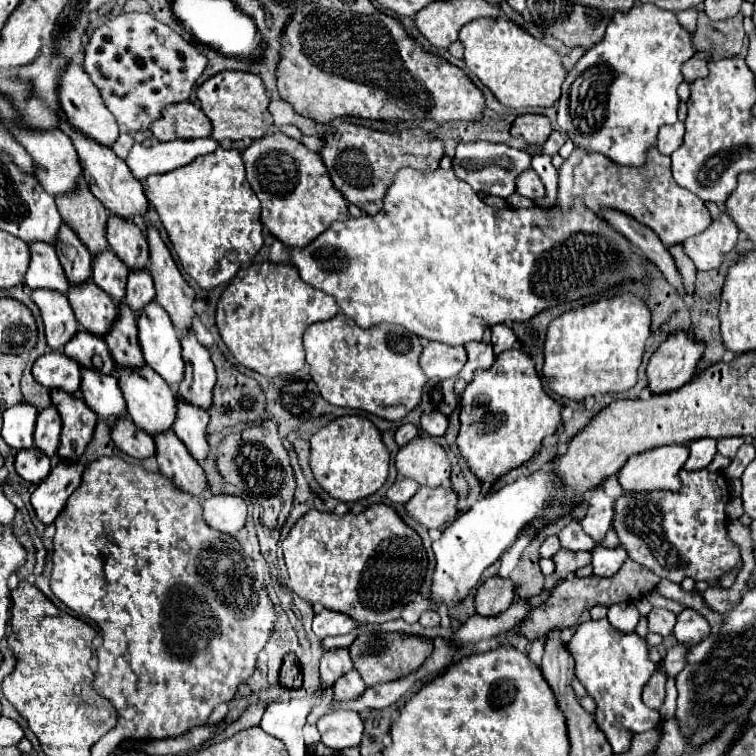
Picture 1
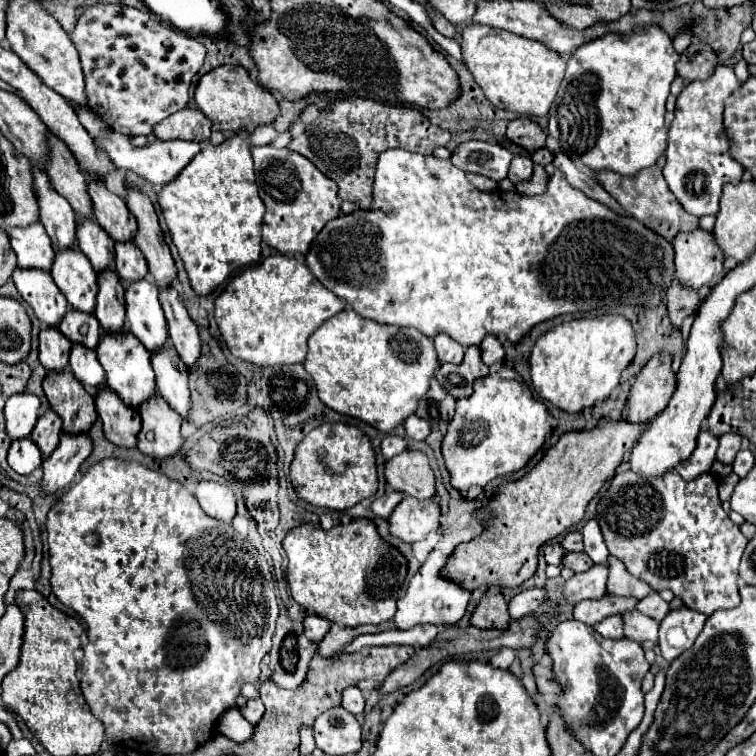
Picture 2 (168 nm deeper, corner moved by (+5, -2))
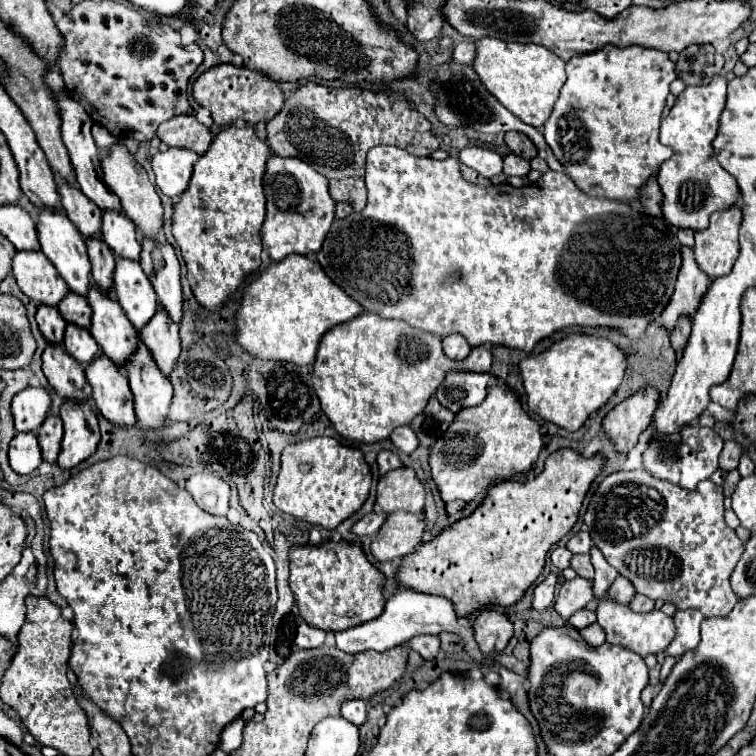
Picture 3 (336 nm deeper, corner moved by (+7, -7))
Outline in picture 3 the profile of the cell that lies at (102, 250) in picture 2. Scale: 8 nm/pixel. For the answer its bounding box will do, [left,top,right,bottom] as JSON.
[58,184,102,240]

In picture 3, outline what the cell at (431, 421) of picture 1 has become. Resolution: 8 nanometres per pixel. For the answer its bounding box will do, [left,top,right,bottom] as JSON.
[390,424,418,454]

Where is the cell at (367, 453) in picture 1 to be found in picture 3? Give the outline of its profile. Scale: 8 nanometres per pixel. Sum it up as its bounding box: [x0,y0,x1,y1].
[274,436,370,530]

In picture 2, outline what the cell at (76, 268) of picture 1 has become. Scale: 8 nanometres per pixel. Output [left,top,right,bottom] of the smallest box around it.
[32,165,76,249]

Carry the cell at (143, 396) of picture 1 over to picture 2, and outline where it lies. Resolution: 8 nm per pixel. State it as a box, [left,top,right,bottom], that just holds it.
[96,331,156,409]

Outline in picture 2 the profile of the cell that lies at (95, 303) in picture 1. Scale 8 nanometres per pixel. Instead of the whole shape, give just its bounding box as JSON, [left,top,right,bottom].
[50,247,98,313]

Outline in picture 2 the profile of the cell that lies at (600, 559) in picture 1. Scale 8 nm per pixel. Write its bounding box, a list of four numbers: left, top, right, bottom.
[562,565,608,605]

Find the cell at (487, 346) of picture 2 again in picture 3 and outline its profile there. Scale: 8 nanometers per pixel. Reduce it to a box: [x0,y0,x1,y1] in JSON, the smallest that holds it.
[314,312,492,442]

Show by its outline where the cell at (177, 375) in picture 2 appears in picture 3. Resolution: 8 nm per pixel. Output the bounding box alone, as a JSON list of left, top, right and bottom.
[140,310,182,378]

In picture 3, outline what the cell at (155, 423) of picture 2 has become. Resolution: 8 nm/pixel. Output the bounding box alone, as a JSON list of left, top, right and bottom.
[126,344,172,430]

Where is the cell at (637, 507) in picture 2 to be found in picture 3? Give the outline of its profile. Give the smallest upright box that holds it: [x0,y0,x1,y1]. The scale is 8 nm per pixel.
[584,470,744,618]

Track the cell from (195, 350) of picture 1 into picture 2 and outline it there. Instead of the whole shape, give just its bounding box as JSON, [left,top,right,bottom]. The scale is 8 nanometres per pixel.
[160,287,200,365]

